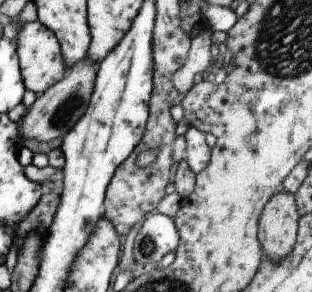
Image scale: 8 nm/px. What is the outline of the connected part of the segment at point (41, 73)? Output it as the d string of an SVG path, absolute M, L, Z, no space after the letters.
M37 20L22 23L22 28L18 30L18 36L16 36L16 54L18 54L23 85L26 90L34 92L35 95L56 84L67 72L56 37Z

